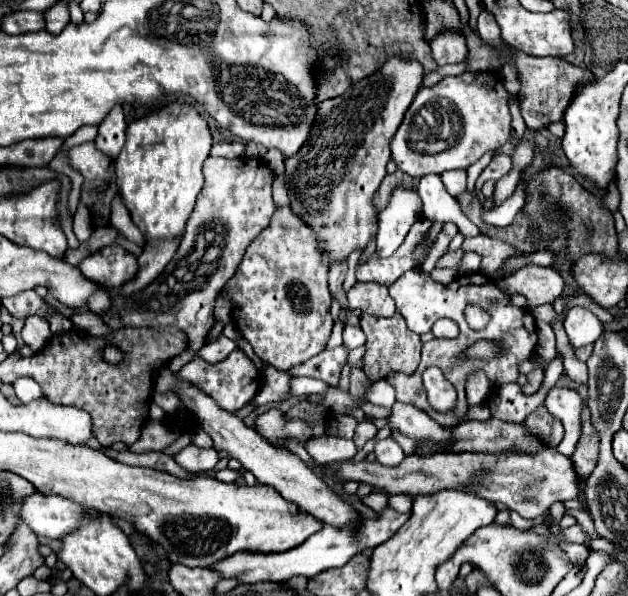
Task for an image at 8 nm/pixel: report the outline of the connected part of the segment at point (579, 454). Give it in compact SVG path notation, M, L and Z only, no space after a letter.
M584 408L584 412L582 412L582 436L580 436L576 452L572 454L574 468L582 478L590 476L594 466L598 464L598 446L600 446L600 438L598 438L598 432L594 430L594 426L590 422L590 410Z

